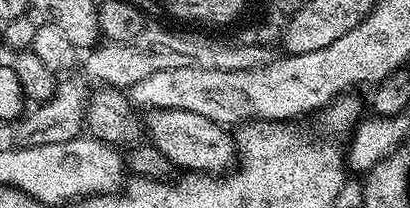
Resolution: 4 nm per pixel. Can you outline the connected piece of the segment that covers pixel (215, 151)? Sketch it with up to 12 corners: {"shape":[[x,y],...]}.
{"shape":[[184,108],[152,110],[144,130],[171,167],[219,176],[238,143]]}

